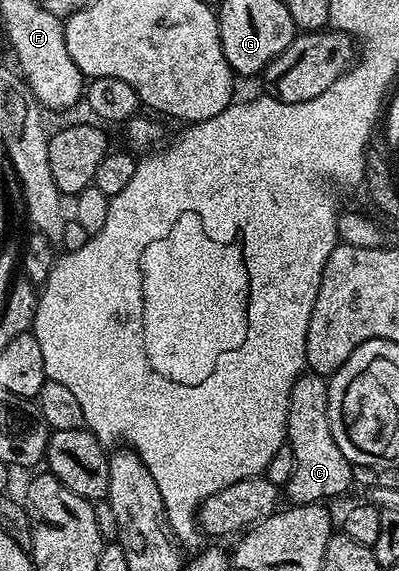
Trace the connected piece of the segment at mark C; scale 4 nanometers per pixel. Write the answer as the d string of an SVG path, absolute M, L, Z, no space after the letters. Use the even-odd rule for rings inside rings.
M304 373L293 385L289 397L289 413L287 414L286 446L293 449L293 458L297 465L293 469L293 477L289 477L285 488L292 504L323 503L327 499L335 499L353 487L352 463L337 449L337 441L333 441L333 429L329 425L329 401L327 400L328 380L314 373Z

